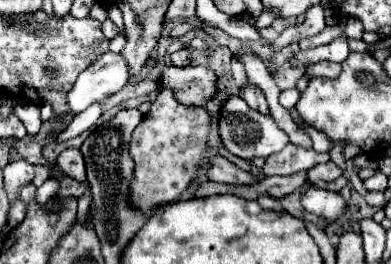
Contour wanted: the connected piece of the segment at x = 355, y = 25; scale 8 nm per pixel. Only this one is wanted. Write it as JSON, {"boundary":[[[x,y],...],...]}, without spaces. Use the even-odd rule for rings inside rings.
{"boundary":[[[351,17],[351,19],[347,21],[347,25],[345,25],[345,33],[347,33],[347,37],[351,37],[351,39],[361,39],[361,35],[363,35],[363,25],[361,25],[361,21],[355,19],[355,17]]]}

